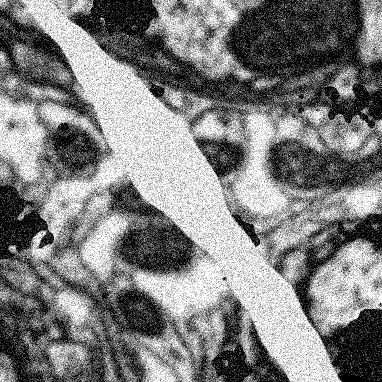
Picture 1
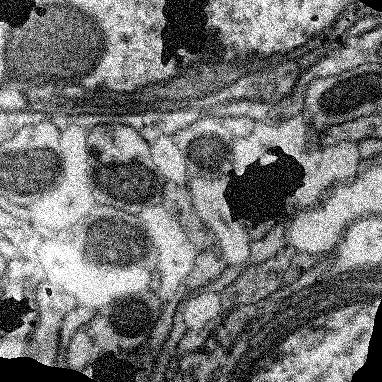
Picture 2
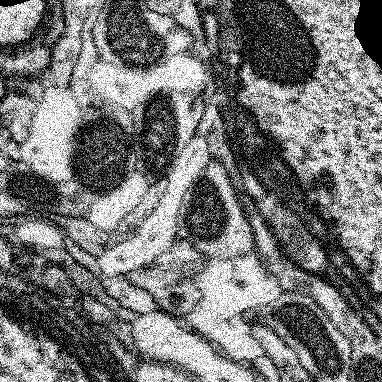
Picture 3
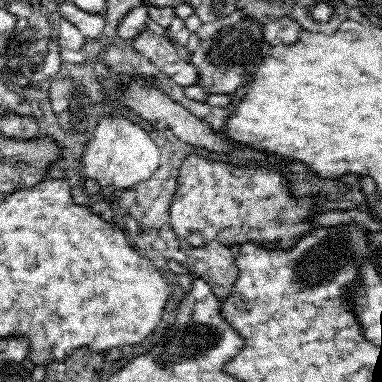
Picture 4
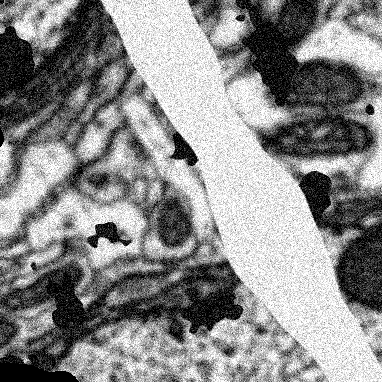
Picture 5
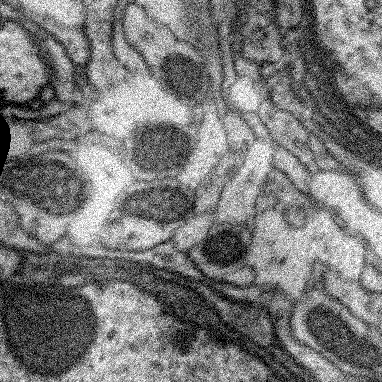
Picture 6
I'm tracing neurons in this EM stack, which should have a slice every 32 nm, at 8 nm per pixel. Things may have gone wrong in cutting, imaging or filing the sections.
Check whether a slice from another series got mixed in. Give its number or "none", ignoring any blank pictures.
4

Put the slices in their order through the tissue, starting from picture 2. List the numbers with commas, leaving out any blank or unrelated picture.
2, 6, 1, 5, 3

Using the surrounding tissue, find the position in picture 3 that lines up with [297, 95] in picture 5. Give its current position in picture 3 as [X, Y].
[111, 172]

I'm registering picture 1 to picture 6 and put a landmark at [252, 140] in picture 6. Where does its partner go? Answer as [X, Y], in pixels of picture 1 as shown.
[52, 260]

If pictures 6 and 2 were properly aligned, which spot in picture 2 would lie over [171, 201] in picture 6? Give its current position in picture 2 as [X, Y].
[139, 188]

